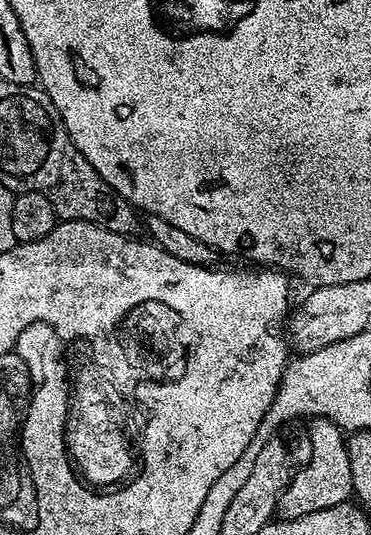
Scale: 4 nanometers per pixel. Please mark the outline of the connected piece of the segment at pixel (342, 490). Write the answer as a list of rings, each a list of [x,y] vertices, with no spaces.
[[[311,418],[309,431],[312,440],[312,458],[307,466],[296,471],[284,494],[280,496],[278,513],[283,518],[300,518],[321,508],[333,508],[352,497],[349,452],[344,431],[328,418]]]

